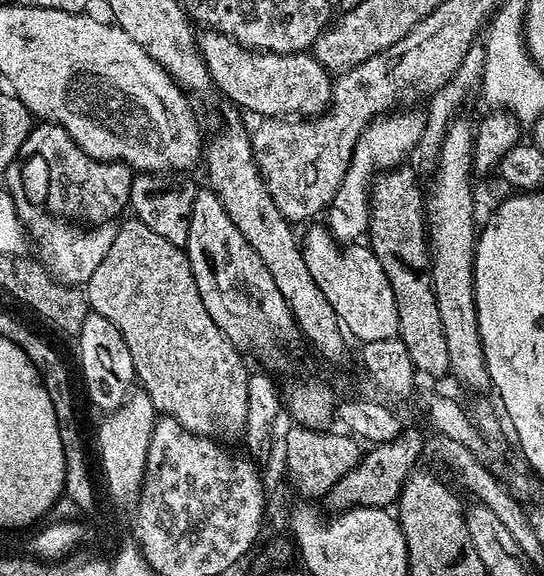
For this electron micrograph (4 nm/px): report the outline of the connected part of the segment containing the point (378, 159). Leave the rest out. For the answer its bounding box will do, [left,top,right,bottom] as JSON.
[326,108,425,244]

